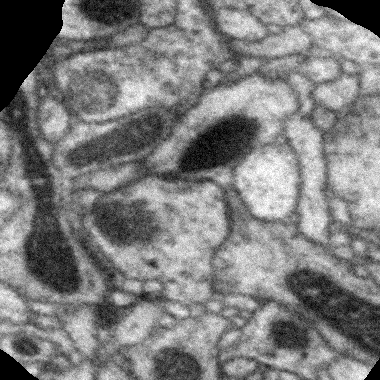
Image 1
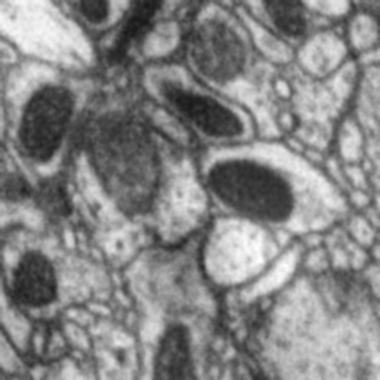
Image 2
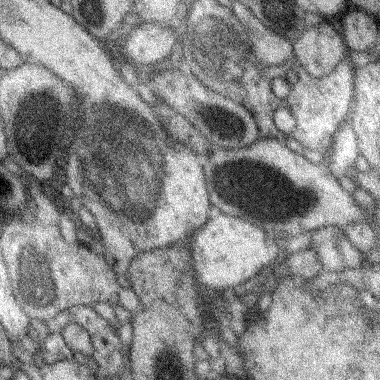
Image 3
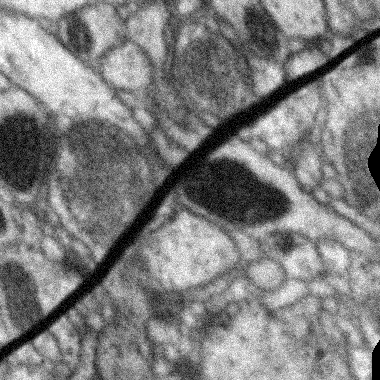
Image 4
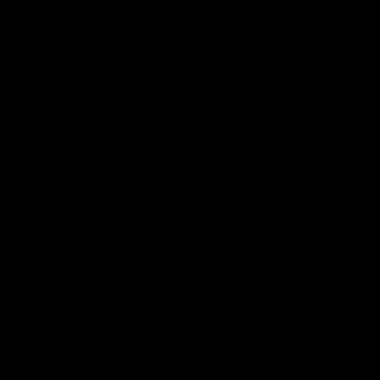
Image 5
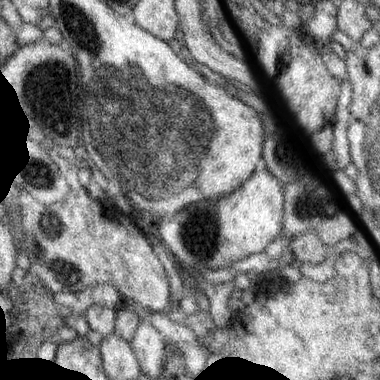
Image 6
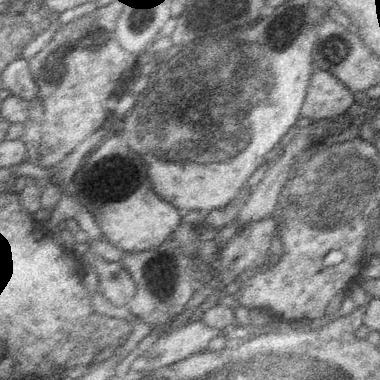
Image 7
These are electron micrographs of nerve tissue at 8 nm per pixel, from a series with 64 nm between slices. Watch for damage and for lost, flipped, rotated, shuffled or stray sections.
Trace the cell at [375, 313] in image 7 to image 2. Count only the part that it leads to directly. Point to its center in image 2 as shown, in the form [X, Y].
[363, 32]

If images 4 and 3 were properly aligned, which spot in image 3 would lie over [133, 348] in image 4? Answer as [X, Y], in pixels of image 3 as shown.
[167, 347]

